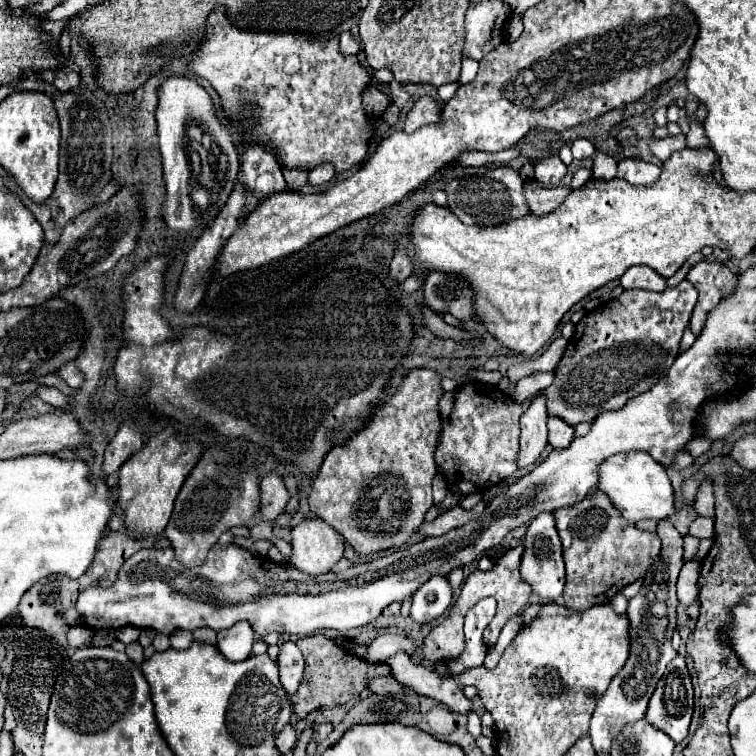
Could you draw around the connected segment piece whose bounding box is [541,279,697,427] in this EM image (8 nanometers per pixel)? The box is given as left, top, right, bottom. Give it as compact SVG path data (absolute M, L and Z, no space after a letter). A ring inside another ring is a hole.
M683 279L679 285L667 287L661 293L627 289L619 297L599 305L599 309L589 311L575 325L575 333L569 339L567 349L555 369L555 381L541 391L547 399L547 415L559 417L575 427L581 421L591 423L601 411L623 409L623 405L631 397L651 389L655 381L659 381L659 377L663 377L663 373L667 373L667 369L675 361L681 335L689 325L695 303L697 303L697 289L687 279Z

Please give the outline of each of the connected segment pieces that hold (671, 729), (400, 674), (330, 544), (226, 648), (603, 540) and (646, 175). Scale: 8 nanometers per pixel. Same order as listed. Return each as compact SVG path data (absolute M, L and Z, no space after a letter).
M677 655L671 665L667 665L663 677L657 683L657 689L649 701L649 709L645 713L647 721L651 721L651 725L663 729L667 735L671 735L671 739L675 743L681 743L687 733L689 733L689 725L691 725L691 717L693 717L693 685L691 685L691 675L689 669L685 665L685 657Z
M397 653L385 663L391 669L391 675L419 695L431 697L455 713L467 715L471 711L471 701L463 695L453 677L441 677L435 669L423 663L415 663L407 653Z
M319 517L301 521L291 529L293 553L289 563L307 575L323 575L343 557L345 539Z
M247 621L235 623L231 629L217 633L217 649L231 661L243 661L251 655L255 643L255 633Z
M599 489L591 491L583 501L579 501L575 505L555 511L555 521L557 521L559 537L563 543L565 569L567 569L563 599L565 599L565 607L569 607L573 611L585 611L587 607L593 607L599 603L609 603L625 585L641 579L643 573L647 573L647 569L651 567L651 561L655 561L655 557L659 555L659 549L661 549L661 541L659 541L657 533L641 531L635 527L635 523L621 517L621 513L613 507L613 503L607 499L607 495L599 493Z
M623 159L617 165L617 177L629 181L631 185L649 185L659 179L661 169L653 163L641 159Z

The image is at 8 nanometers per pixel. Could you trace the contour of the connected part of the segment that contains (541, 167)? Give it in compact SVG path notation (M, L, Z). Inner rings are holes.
M551 155L545 157L541 163L535 164L534 179L545 185L558 184L565 177L565 171L567 166L563 165L559 156ZM561 169L563 169L563 175L561 175Z

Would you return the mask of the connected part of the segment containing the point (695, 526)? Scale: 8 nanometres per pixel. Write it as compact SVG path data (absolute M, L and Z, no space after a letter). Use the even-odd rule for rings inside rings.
M697 517L689 527L689 535L697 537L697 539L713 537L713 519L711 517Z

